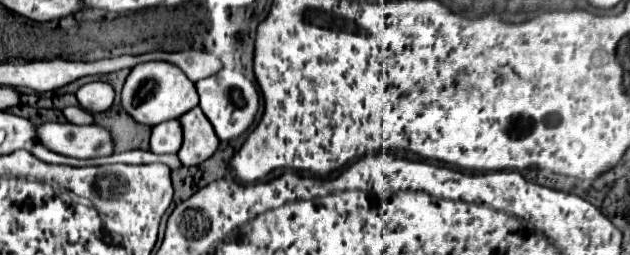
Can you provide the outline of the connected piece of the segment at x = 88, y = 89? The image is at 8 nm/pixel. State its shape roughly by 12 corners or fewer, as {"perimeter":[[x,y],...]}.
{"perimeter":[[93,81],[77,91],[79,105],[101,113],[113,105],[109,83]]}

